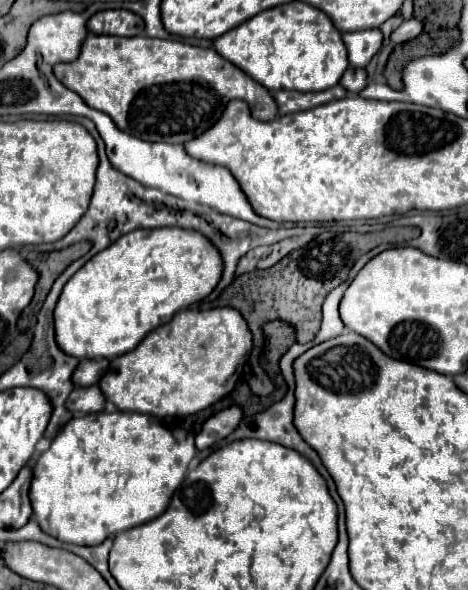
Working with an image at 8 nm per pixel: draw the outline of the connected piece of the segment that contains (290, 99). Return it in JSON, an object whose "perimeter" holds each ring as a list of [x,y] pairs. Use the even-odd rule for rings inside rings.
{"perimeter":[[[334,86],[322,92],[290,92],[290,90],[278,90],[274,92],[274,100],[278,104],[278,114],[292,114],[298,110],[306,110],[306,108],[314,108],[318,104],[326,104],[330,100],[338,100],[346,96],[346,92],[342,92],[342,86]]]}

